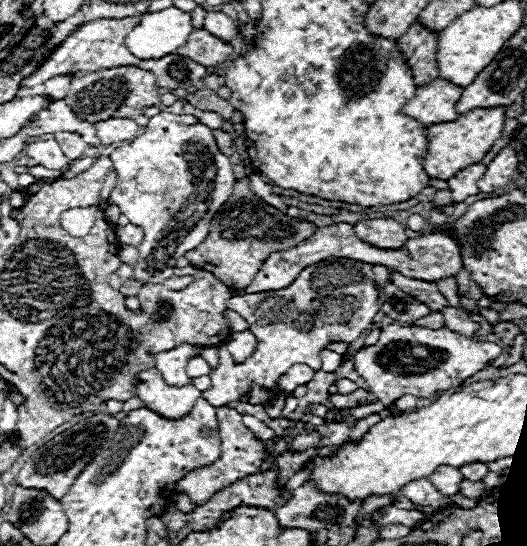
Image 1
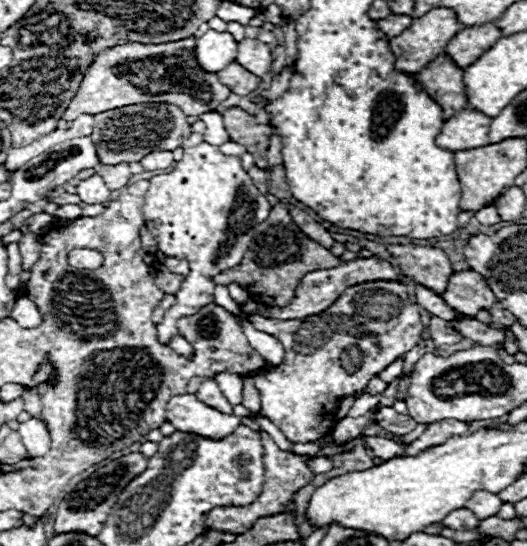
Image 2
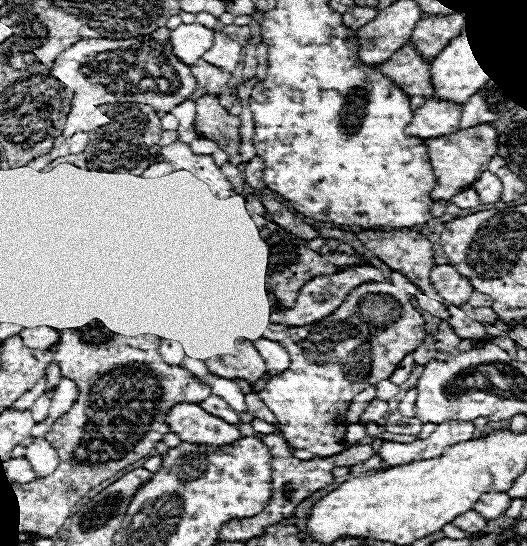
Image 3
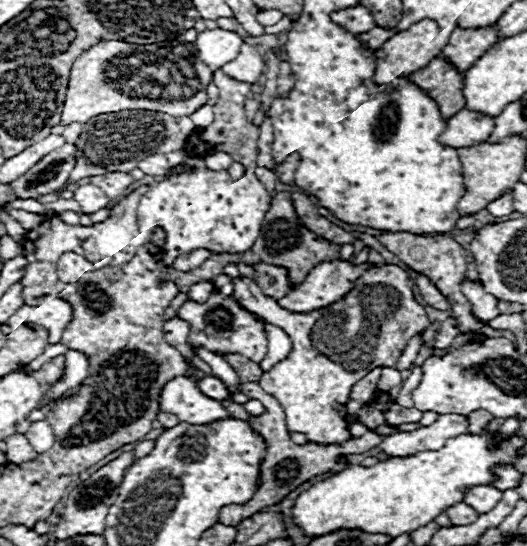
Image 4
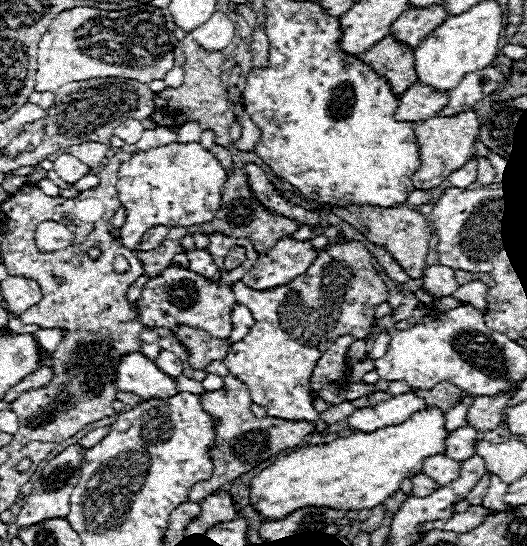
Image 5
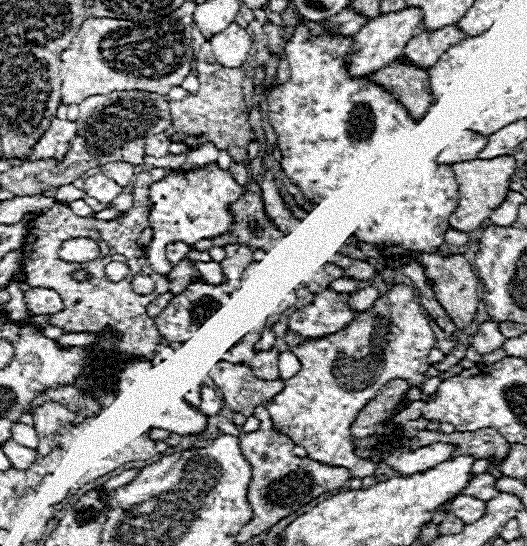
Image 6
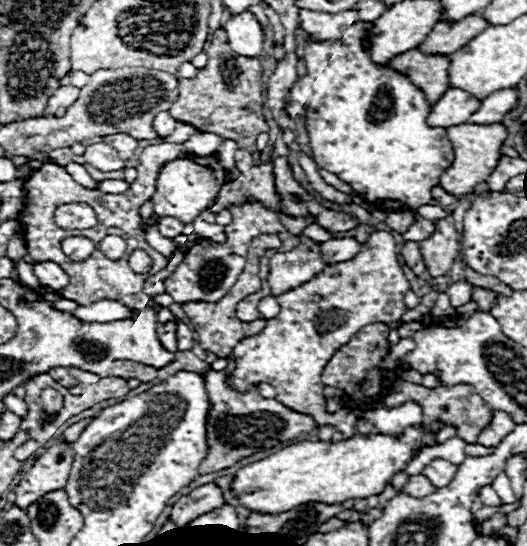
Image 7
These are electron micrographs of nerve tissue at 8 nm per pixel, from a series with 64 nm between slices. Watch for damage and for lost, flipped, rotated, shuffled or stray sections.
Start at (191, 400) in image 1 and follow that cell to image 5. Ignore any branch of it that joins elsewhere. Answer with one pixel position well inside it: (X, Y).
(136, 373)

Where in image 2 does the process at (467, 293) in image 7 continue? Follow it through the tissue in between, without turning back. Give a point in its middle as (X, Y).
(467, 294)

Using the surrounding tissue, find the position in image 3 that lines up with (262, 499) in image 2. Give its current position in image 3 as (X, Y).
(274, 508)

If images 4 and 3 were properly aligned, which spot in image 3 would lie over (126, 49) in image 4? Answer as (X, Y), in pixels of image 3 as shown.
(103, 42)

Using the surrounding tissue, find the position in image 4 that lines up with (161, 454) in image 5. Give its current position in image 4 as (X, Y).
(196, 475)

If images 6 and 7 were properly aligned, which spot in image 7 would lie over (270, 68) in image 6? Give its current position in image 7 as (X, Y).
(286, 59)

